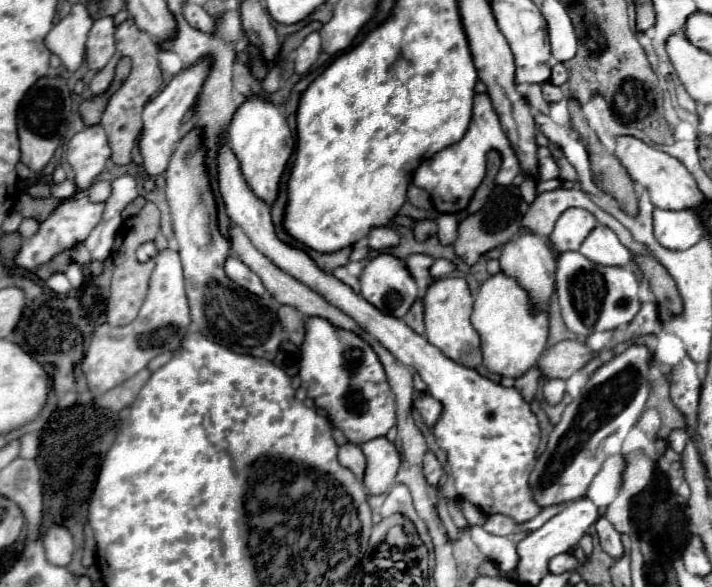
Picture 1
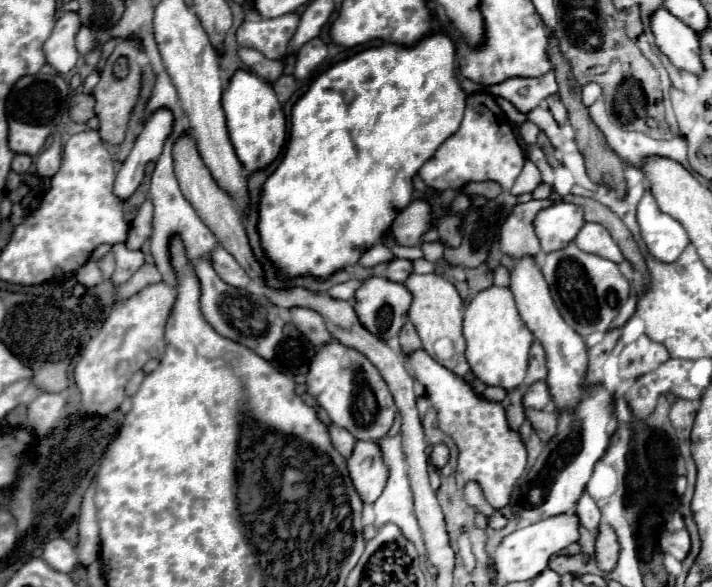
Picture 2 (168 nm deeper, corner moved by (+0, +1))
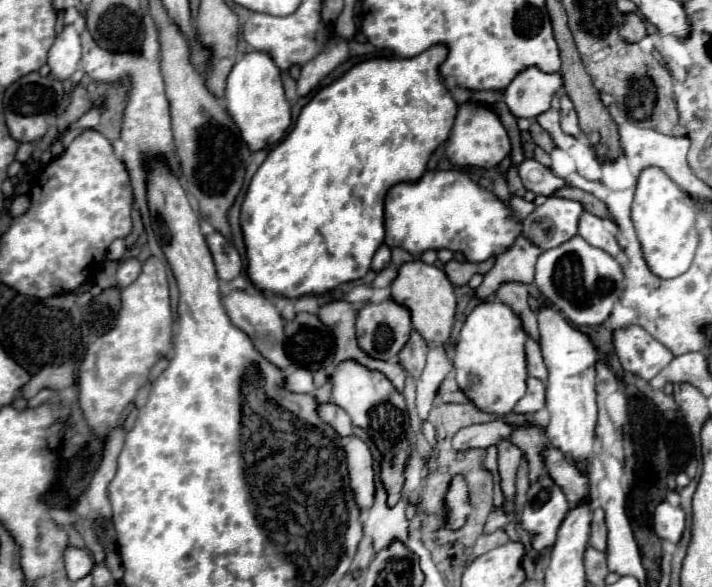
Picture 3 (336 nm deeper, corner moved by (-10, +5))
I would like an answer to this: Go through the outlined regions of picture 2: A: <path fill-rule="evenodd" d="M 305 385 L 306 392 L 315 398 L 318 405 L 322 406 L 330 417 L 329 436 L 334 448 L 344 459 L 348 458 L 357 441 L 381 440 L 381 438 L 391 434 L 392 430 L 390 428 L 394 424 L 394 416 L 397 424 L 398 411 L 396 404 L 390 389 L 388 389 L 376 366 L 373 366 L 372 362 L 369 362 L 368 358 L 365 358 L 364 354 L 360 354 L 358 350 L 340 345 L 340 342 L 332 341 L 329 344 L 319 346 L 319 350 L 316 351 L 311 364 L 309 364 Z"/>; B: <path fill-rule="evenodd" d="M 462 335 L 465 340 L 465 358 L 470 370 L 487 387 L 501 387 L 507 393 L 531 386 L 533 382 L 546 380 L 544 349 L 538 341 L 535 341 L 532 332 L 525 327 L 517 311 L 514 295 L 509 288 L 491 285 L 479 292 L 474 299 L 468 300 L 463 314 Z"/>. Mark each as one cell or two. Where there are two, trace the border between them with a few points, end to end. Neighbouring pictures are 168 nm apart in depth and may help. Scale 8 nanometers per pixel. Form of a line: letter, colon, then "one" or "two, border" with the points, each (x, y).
A: two, border (331, 423), (347, 429), (356, 441)
B: two, border (534, 340), (528, 350), (527, 367), (523, 380), (524, 386)

